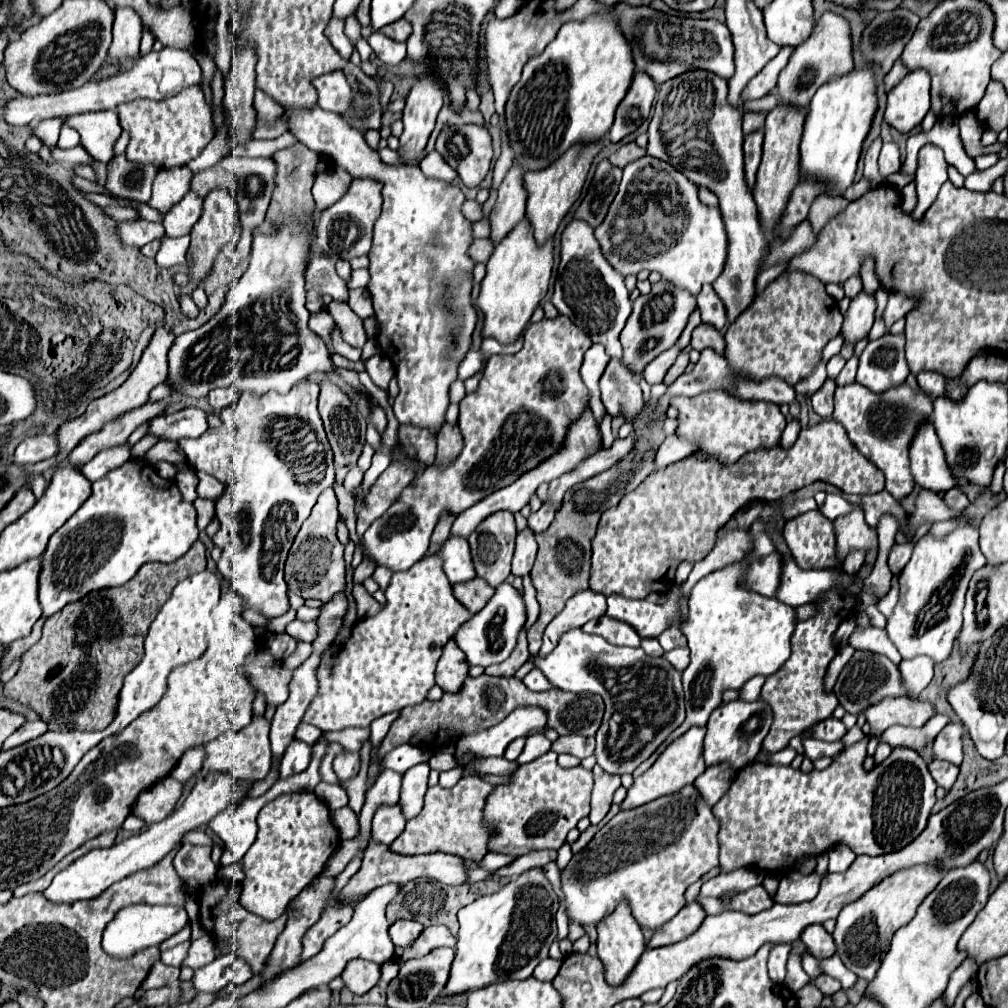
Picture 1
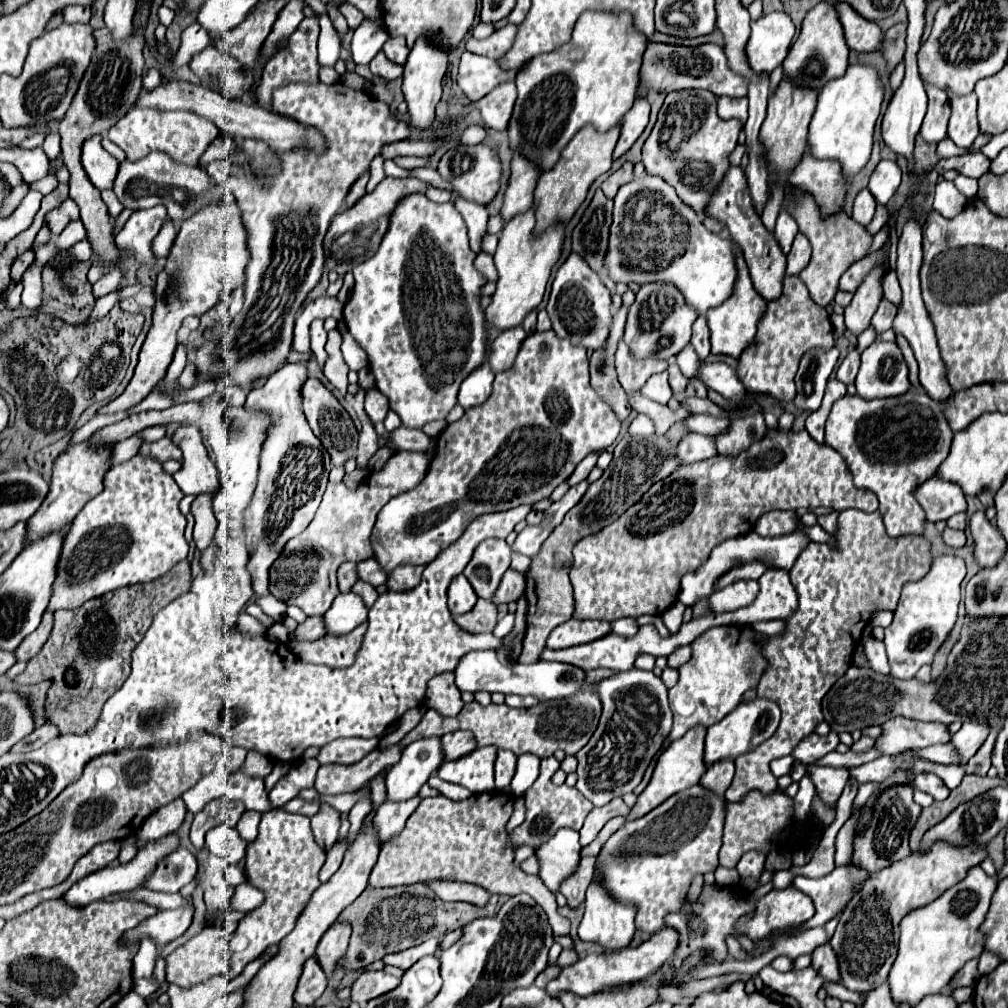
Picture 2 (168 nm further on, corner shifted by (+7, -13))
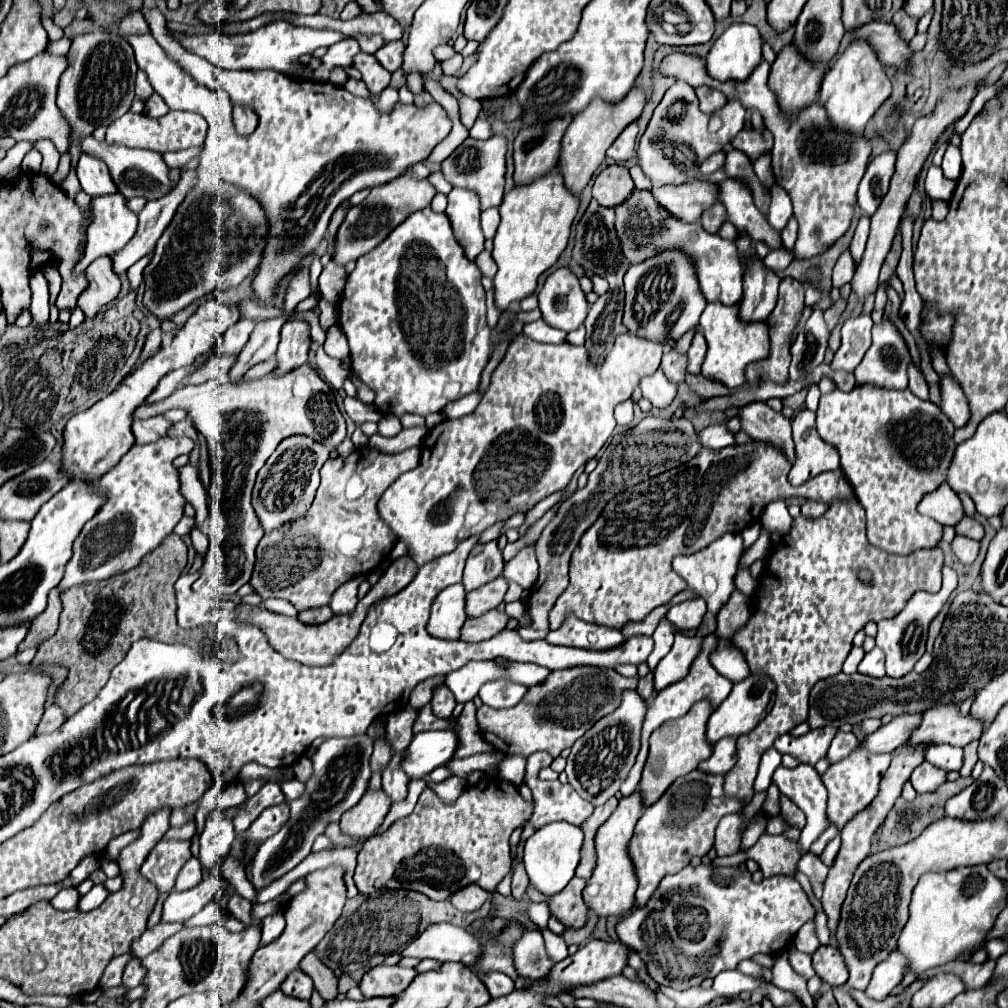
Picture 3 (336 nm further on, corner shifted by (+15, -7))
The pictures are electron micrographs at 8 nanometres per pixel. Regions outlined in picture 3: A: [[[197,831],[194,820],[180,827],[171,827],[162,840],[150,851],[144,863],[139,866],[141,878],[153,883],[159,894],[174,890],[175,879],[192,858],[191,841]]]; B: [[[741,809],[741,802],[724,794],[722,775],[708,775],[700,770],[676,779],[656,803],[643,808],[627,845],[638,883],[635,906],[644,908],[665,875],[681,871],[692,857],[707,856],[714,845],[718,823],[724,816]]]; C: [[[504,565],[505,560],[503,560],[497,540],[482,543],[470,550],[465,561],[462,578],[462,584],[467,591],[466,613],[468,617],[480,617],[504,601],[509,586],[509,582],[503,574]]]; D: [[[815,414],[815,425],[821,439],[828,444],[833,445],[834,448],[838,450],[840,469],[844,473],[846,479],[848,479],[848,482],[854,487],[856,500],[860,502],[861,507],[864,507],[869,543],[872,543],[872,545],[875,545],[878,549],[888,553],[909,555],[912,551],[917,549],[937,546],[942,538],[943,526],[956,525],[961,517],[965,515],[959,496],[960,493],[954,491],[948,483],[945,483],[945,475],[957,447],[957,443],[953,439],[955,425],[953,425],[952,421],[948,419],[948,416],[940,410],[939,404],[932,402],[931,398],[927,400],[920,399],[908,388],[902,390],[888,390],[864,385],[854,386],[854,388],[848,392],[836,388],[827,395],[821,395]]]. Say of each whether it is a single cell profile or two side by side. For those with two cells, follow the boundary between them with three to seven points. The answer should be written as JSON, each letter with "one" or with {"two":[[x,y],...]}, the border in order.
{"A":{"two":[[162,840],[176,839],[189,840]]},"B":"one","C":{"two":[[502,574],[500,573],[488,582],[467,592]]},"D":{"two":[[944,482],[929,491],[916,504],[916,509],[922,515],[933,518],[942,526]]}}

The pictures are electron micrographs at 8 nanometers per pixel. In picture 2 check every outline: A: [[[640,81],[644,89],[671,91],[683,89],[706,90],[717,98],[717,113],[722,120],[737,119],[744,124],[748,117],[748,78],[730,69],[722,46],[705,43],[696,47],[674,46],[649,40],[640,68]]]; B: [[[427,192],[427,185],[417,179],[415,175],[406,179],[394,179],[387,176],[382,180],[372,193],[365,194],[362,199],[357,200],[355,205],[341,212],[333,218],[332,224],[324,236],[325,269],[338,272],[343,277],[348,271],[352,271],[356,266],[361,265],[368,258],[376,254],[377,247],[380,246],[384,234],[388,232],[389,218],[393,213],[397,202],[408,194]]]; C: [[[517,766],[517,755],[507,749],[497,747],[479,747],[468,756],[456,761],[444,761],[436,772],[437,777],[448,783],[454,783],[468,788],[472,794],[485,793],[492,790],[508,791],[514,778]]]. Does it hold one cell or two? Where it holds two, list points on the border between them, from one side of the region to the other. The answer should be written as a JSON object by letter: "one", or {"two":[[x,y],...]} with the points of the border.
{"A":{"two":[[716,97],[723,95],[746,97]]},"B":"one","C":{"two":[[497,749],[493,760],[495,789]]}}

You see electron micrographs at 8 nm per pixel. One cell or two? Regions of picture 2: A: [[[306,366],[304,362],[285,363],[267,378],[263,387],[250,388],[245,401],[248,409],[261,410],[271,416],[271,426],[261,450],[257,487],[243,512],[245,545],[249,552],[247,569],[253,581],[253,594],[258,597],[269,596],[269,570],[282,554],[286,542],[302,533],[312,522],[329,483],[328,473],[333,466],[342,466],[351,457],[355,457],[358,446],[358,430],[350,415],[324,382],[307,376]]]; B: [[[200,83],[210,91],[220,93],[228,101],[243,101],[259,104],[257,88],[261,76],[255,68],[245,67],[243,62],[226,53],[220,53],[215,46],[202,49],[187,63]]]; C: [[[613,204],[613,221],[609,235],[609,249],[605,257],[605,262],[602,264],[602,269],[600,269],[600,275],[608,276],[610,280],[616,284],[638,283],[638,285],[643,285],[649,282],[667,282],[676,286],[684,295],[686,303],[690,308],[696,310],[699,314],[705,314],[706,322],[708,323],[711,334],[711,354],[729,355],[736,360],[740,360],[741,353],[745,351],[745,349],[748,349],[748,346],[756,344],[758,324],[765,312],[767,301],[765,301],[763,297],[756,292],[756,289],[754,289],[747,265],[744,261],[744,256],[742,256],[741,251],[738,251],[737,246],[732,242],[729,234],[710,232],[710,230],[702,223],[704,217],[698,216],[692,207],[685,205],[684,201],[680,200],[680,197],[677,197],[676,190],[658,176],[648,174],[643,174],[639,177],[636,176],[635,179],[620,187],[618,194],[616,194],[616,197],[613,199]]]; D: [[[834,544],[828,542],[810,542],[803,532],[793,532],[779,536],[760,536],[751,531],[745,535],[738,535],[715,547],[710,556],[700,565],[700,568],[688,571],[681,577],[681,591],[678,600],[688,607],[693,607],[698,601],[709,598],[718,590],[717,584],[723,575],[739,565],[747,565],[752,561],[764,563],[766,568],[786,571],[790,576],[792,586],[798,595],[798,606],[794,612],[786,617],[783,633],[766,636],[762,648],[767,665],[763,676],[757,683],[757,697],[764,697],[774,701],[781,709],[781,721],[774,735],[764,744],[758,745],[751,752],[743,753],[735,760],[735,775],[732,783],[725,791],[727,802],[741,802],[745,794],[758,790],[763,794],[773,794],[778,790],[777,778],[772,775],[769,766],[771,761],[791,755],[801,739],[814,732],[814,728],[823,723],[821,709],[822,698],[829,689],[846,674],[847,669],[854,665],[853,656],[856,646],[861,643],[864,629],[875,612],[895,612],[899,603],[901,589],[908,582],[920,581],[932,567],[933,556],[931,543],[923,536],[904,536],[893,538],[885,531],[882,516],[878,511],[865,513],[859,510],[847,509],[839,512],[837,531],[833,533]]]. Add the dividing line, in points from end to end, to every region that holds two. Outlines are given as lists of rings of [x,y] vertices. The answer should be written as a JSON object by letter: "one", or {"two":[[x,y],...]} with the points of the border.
{"A":{"two":[[307,376],[299,390],[300,408],[305,421],[327,451],[330,462],[333,465]]},"B":"one","C":{"two":[[738,251],[736,253],[737,276],[731,295],[723,303],[709,308],[706,313]]},"D":{"two":[[811,542],[796,556],[786,571]]}}

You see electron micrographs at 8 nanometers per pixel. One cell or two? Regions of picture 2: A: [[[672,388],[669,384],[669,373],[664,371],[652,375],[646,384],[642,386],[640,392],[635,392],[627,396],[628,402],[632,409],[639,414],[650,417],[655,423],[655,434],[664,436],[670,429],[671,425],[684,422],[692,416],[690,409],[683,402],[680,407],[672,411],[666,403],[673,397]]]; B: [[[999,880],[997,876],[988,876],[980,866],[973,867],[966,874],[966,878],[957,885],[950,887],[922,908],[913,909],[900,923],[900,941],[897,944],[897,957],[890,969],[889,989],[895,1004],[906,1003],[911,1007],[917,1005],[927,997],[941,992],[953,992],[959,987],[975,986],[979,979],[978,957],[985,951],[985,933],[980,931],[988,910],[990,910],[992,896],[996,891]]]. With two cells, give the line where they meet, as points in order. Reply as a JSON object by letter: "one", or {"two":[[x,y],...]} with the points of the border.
{"A":{"two":[[639,392],[651,400],[665,405]]},"B":{"two":[[977,958],[968,960],[951,977],[943,991]]}}

